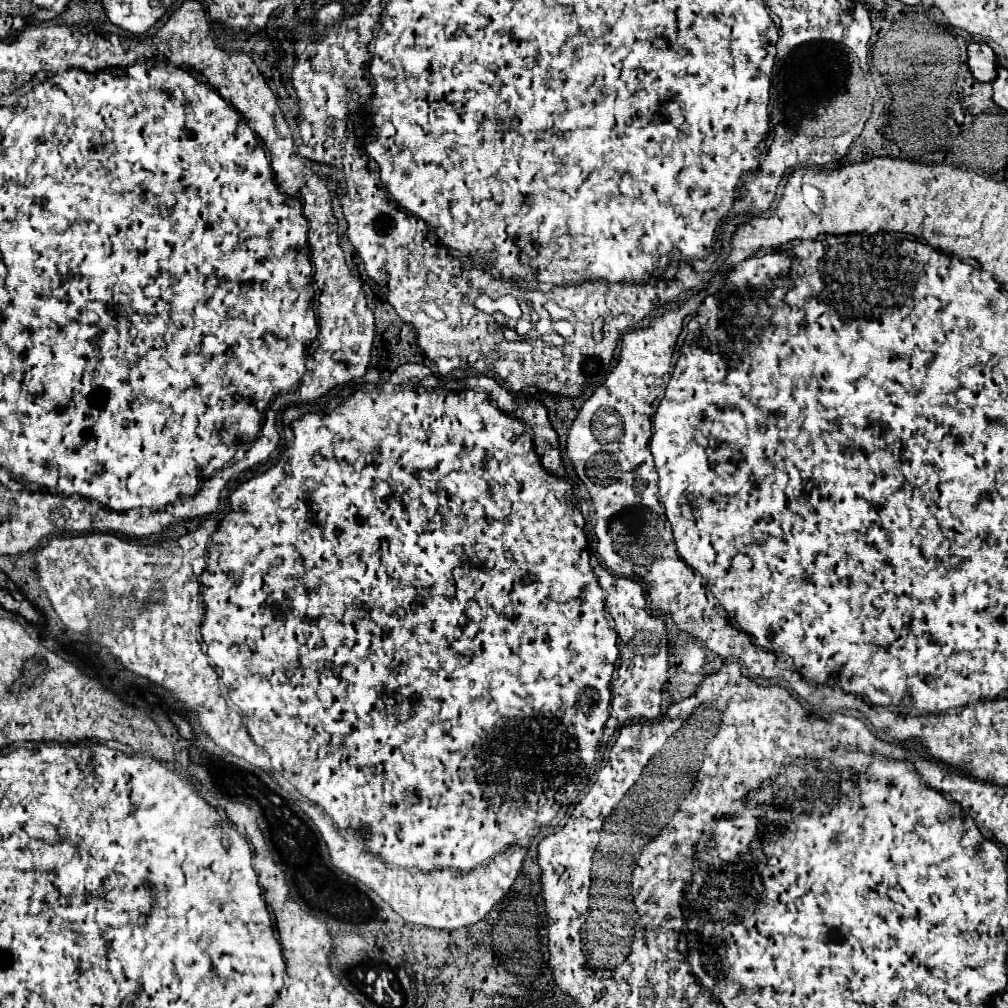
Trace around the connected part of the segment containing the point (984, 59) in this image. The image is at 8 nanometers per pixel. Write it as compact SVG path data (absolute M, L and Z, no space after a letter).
M985 42L969 44L969 68L979 82L991 82L997 76L997 60Z

